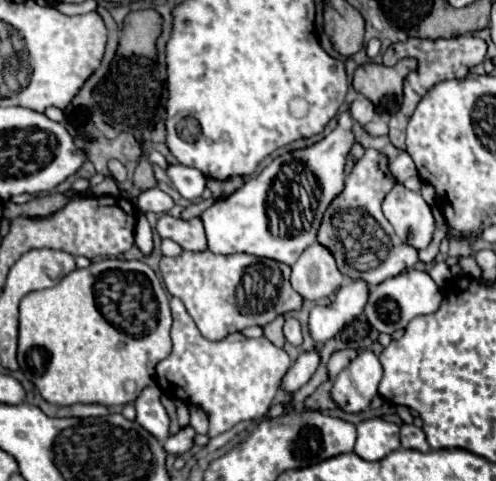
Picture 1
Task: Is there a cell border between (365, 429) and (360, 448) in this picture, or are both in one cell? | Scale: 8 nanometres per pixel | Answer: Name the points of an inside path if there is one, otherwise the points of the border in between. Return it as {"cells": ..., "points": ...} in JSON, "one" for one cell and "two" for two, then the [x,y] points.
{"cells":"one","points":[[364,439]]}

